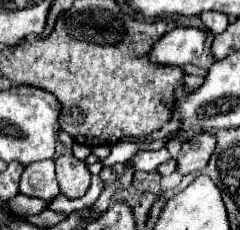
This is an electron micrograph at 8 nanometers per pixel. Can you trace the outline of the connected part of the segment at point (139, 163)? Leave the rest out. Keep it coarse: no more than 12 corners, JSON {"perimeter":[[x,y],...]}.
{"perimeter":[[167,147],[139,151],[131,163],[135,171],[155,171],[169,161]]}

